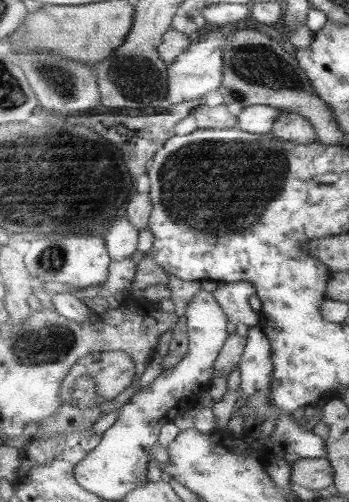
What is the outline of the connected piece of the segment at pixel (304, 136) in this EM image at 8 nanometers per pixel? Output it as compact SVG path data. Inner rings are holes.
M282 111L282 116L278 116L278 120L274 124L273 134L284 144L290 142L299 145L318 143L316 127L301 114L288 111Z

